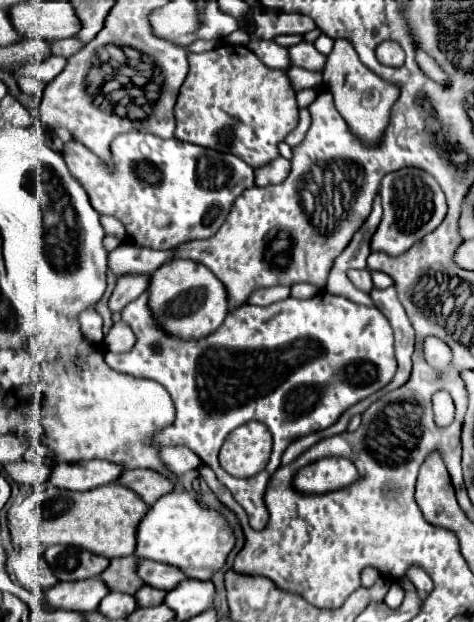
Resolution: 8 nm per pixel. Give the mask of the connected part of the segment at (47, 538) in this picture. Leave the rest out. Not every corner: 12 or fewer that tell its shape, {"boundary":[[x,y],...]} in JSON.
{"boundary":[[110,482],[46,486],[38,542],[104,558],[136,548],[146,504]]}

